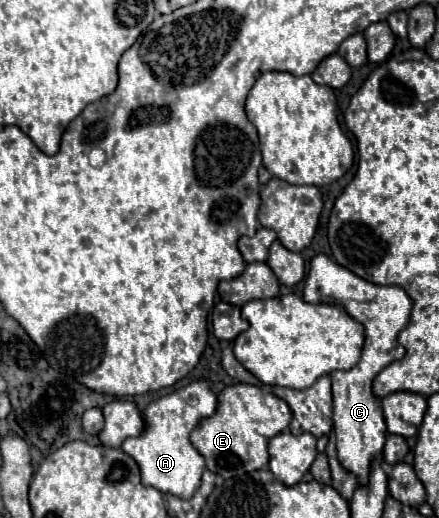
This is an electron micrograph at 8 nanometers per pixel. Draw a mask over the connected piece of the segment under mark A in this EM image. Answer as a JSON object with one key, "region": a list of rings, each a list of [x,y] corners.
{"region":[[[206,379],[194,381],[170,395],[160,397],[150,403],[144,411],[144,431],[138,437],[128,437],[122,443],[122,451],[126,451],[140,467],[142,483],[156,487],[162,493],[172,493],[182,499],[188,499],[198,489],[204,459],[190,443],[190,431],[198,425],[200,419],[210,417],[216,411],[218,399]]]}

